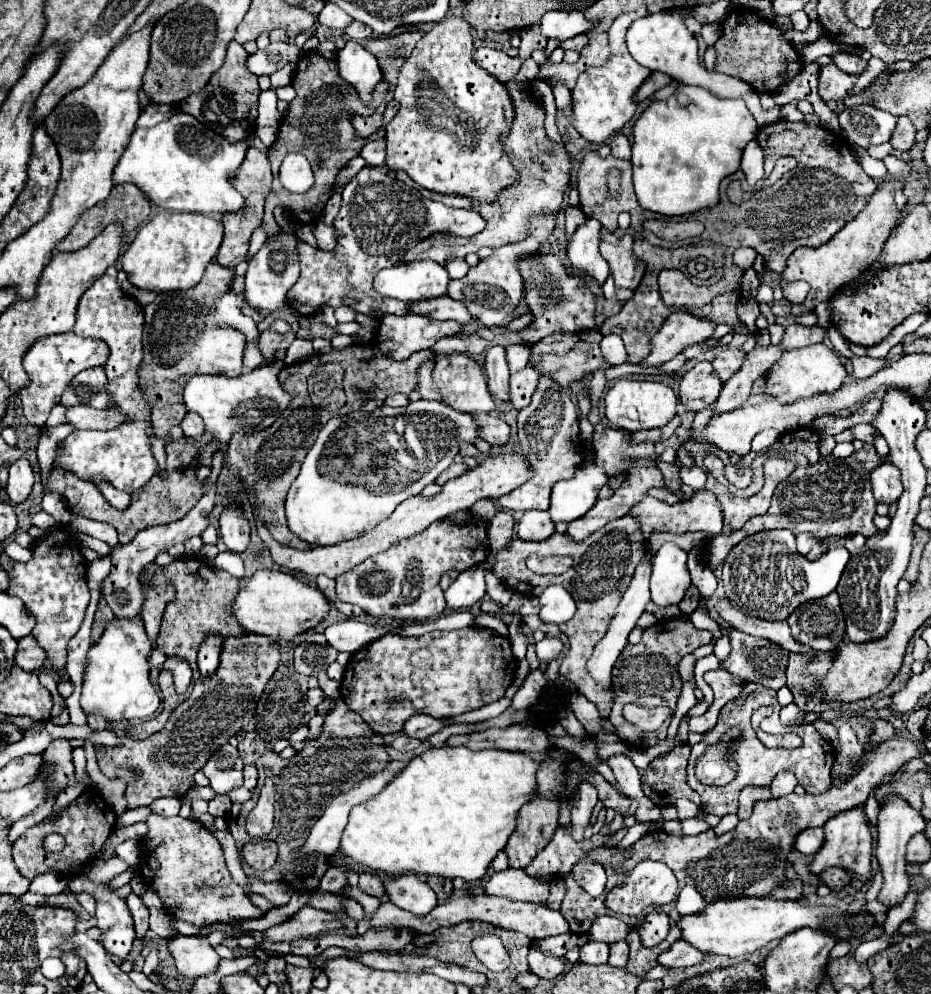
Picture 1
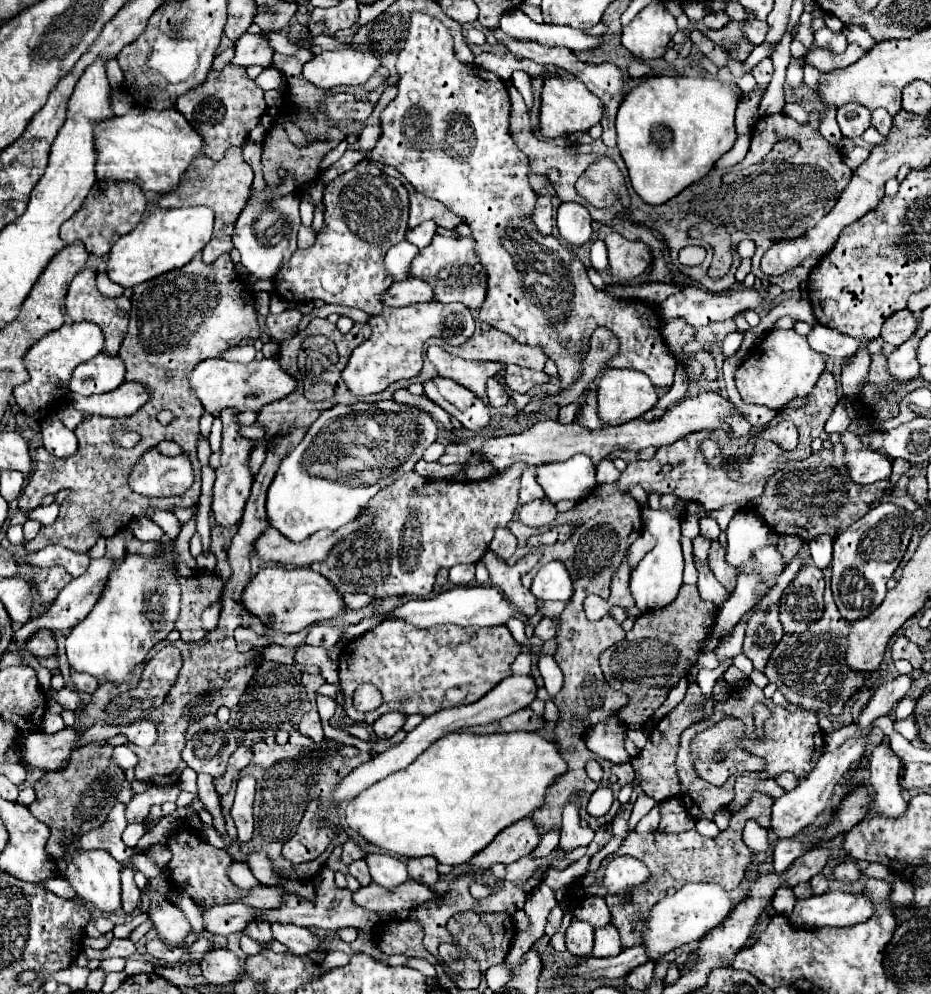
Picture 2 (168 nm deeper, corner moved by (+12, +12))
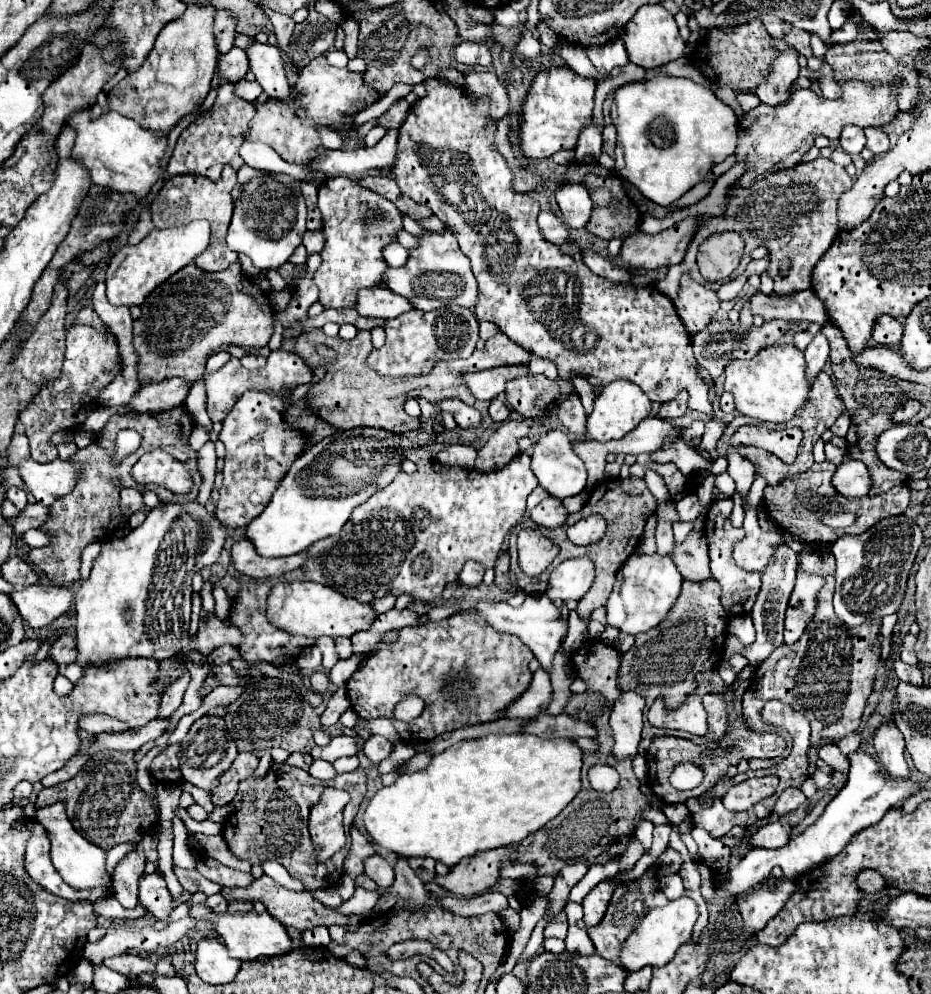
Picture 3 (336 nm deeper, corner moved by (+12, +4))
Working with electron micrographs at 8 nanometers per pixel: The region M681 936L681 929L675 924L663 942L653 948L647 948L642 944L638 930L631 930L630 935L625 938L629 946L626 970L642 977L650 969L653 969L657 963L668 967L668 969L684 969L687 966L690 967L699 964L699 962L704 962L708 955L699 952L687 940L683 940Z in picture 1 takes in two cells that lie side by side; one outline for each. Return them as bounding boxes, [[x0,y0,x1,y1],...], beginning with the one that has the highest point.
[[625,924,681,977],[658,937,707,969]]

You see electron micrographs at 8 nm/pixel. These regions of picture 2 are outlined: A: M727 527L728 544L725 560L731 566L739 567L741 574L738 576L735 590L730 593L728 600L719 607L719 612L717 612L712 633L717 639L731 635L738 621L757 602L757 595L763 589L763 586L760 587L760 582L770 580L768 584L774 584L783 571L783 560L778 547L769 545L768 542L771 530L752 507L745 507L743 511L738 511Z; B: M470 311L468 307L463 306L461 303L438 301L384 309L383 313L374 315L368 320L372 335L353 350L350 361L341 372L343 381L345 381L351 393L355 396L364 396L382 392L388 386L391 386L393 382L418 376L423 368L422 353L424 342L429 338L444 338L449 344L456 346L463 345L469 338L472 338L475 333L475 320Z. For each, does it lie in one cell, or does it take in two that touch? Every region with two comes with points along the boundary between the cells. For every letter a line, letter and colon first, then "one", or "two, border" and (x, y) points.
A: one
B: one

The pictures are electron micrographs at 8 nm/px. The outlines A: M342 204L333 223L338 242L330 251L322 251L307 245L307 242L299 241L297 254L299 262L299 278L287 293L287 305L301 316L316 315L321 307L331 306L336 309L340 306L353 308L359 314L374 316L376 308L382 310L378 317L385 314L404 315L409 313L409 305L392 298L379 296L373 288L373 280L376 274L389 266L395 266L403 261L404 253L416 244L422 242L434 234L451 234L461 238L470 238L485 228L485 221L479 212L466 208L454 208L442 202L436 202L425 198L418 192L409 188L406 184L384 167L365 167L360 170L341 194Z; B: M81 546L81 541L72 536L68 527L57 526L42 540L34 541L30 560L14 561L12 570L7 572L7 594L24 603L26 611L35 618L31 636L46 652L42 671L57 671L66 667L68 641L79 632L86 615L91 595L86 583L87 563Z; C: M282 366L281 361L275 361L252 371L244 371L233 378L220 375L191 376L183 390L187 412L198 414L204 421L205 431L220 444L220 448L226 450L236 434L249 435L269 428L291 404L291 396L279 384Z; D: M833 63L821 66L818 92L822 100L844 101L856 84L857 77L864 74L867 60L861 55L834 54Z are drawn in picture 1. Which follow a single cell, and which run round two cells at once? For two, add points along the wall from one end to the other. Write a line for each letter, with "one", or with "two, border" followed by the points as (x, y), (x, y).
A: one
B: one
C: one
D: two, border (832, 63), (846, 73), (856, 77)

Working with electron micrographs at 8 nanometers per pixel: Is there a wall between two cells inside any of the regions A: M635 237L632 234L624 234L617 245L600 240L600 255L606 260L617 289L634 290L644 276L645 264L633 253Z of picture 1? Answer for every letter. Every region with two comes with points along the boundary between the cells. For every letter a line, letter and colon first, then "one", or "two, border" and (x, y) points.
A: one

